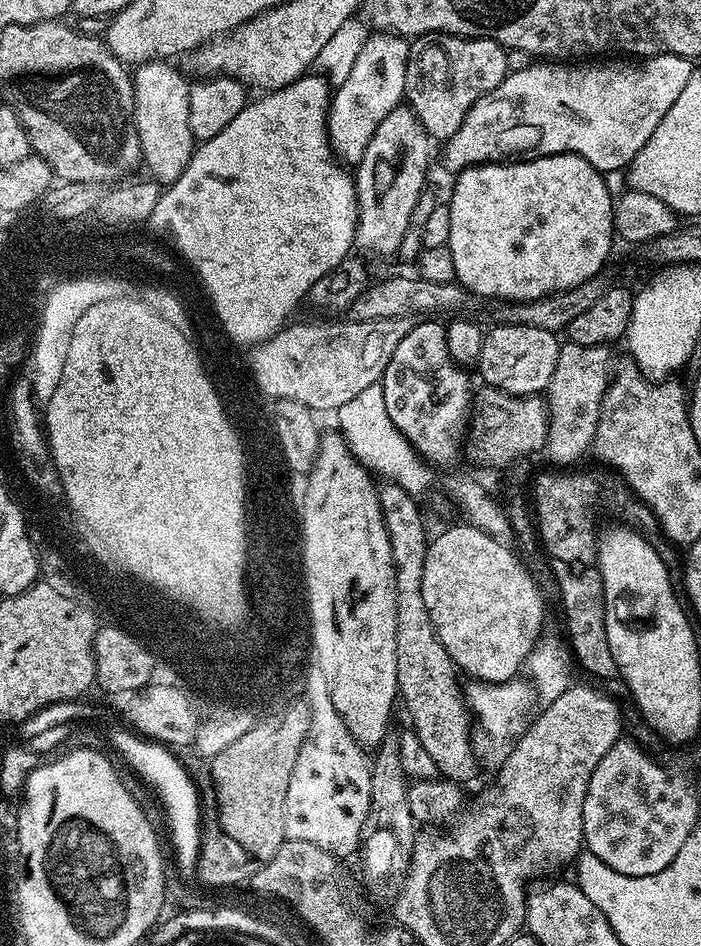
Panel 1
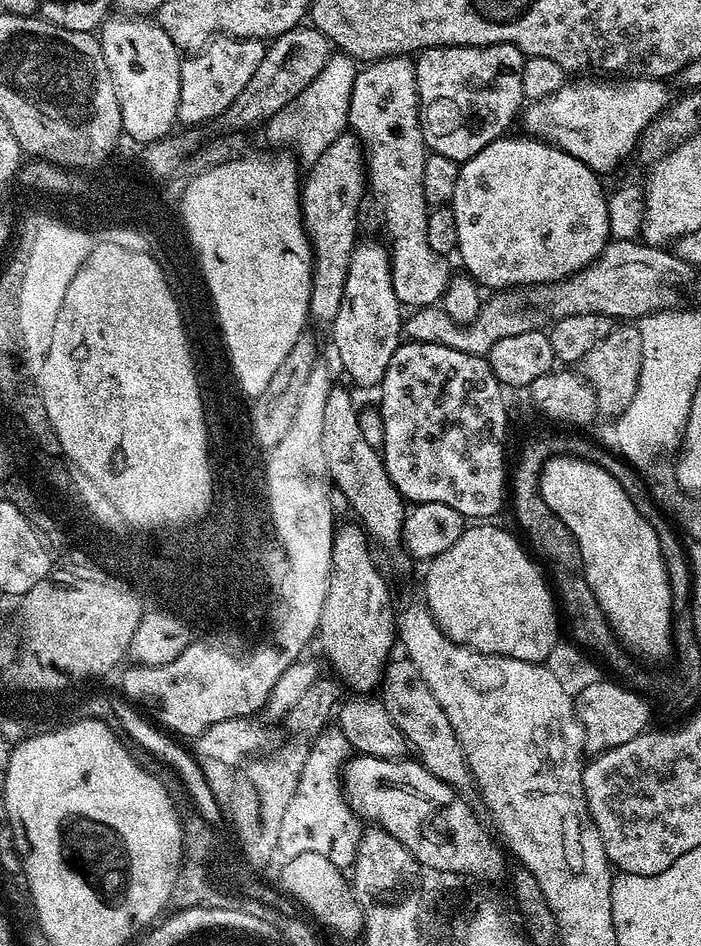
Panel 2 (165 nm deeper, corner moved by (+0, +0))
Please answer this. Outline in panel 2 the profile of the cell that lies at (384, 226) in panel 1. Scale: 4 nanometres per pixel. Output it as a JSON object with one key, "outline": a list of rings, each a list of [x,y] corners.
{"outline":[[[359,241],[352,249],[347,268],[342,306],[330,325],[340,362],[358,385],[374,388],[387,377],[390,358],[402,343],[404,316],[400,311],[402,305],[394,294],[387,247],[381,243]]]}

